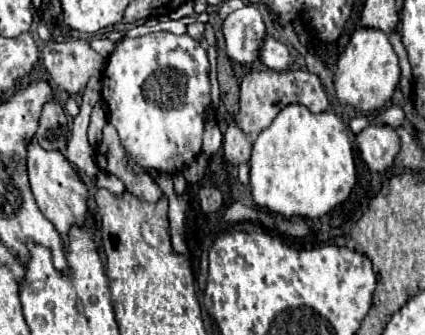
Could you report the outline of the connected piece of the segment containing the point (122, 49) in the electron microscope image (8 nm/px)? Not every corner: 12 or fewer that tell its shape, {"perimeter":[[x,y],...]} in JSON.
{"perimeter":[[189,34],[123,38],[101,84],[135,164],[201,152],[211,84]]}

